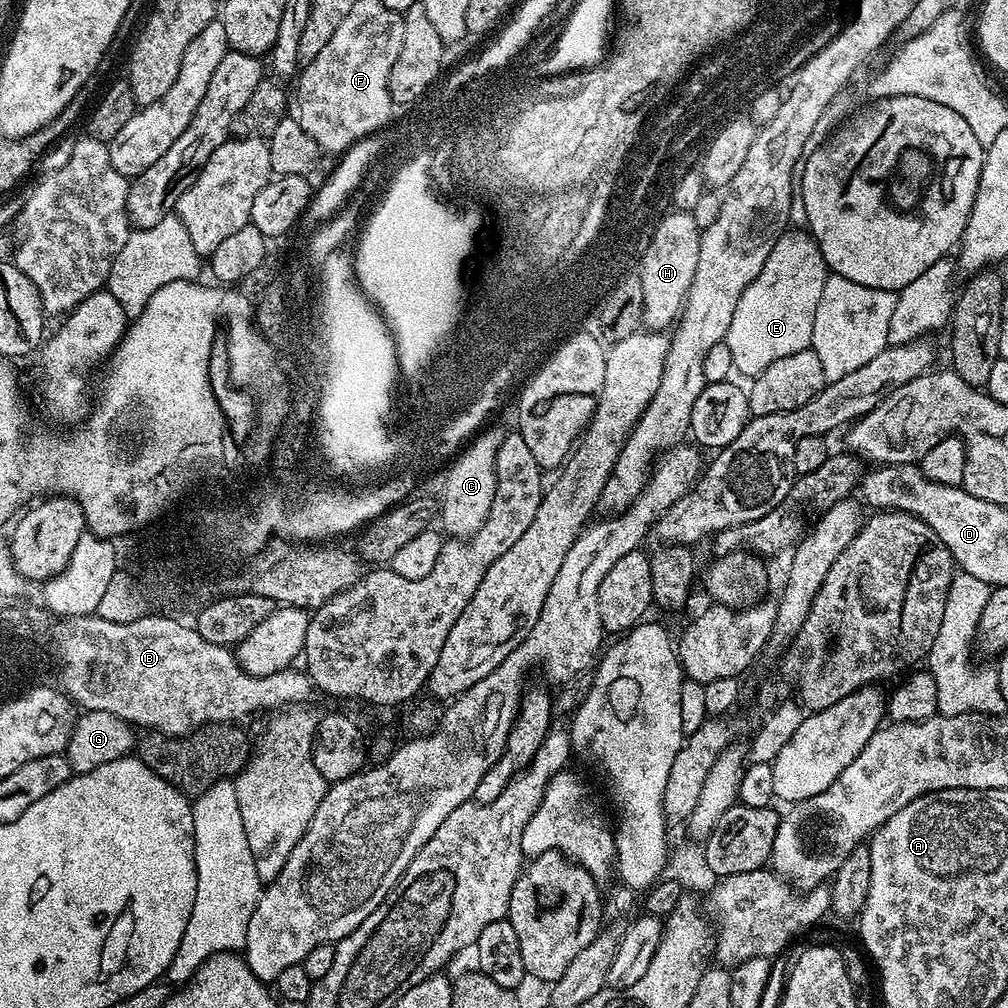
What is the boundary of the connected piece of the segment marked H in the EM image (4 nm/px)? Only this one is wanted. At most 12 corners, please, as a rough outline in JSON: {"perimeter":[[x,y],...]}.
{"perimeter":[[667,213],[641,259],[643,327],[680,319],[701,225]]}

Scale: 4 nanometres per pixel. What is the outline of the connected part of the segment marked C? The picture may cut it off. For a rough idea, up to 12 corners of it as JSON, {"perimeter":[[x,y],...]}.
{"perimeter":[[484,436],[444,476],[438,520],[470,537],[494,502],[498,446]]}

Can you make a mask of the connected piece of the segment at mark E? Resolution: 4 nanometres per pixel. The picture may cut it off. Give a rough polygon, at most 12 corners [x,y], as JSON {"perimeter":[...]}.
{"perimeter":[[785,231],[726,337],[756,370],[812,347],[830,269]]}

